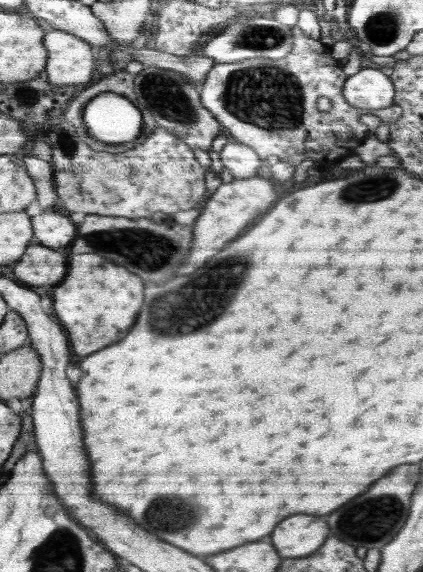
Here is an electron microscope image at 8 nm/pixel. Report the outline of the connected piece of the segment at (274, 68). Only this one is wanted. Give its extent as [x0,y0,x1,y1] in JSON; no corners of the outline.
[198,25,402,168]

